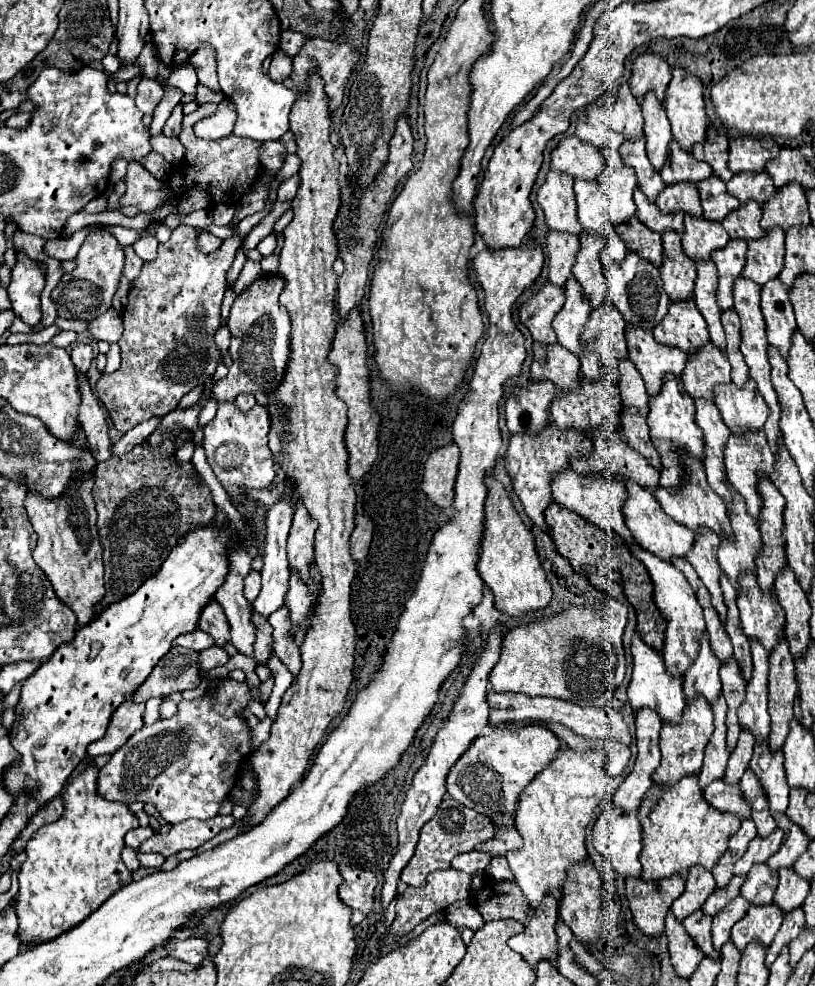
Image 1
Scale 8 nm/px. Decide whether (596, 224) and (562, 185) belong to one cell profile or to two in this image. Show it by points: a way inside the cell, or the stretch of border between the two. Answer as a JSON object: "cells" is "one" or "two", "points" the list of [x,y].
{"cells":"two","points":[[575,179],[573,188],[575,191],[575,198],[578,206],[579,222],[582,224],[583,230]]}

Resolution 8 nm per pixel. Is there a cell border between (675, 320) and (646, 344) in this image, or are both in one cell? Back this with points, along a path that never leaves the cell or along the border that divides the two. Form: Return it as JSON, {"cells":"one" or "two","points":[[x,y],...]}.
{"cells":"two","points":[[652,330],[653,336],[658,340],[658,343],[679,347],[682,351],[686,351],[688,356]]}

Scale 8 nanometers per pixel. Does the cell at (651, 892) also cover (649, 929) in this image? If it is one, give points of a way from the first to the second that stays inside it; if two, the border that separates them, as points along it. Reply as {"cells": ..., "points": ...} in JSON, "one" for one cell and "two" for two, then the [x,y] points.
{"cells":"one","points":[[649,922]]}

